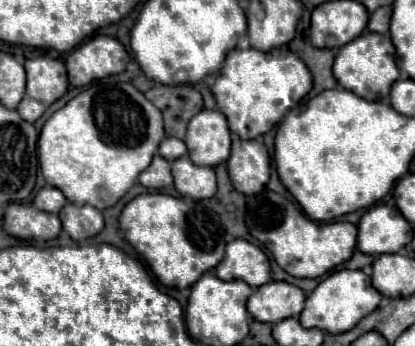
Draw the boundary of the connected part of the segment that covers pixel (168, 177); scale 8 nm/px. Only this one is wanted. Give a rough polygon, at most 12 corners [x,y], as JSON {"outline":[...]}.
{"outline":[[155,155],[139,175],[147,189],[161,189],[173,183],[171,163]]}

